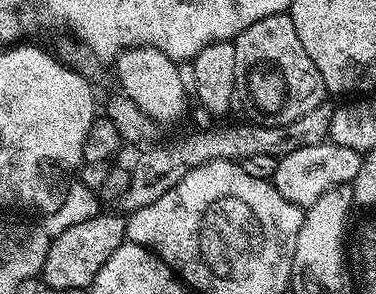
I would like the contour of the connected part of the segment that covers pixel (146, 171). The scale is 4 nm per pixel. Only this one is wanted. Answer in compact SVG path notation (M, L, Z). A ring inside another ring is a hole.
M323 103L284 126L245 122L249 124L239 124L235 128L217 128L214 132L201 132L198 136L189 136L175 144L161 144L158 148L149 148L129 168L129 185L127 194L123 194L119 201L120 211L125 214L138 212L143 206L151 206L151 202L159 202L159 198L163 198L163 194L167 194L167 190L174 188L191 170L207 166L211 162L249 162L245 160L252 156L280 158L293 148L326 143L332 114L333 108L328 103Z

